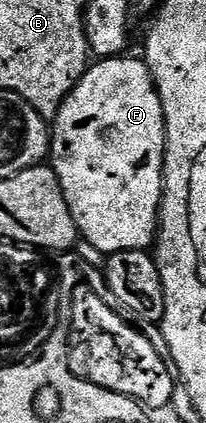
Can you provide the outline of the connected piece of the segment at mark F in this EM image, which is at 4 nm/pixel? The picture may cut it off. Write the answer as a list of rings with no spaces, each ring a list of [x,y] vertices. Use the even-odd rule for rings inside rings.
[[[139,57],[102,58],[89,65],[84,75],[62,104],[50,126],[50,165],[62,184],[62,192],[66,196],[66,204],[70,204],[70,216],[74,216],[74,224],[79,237],[84,238],[96,250],[101,250],[104,256],[109,256],[127,250],[147,251],[155,243],[160,220],[160,199],[164,197],[164,145],[166,144],[166,120],[162,112],[162,100],[156,91],[152,73],[147,62]]]

